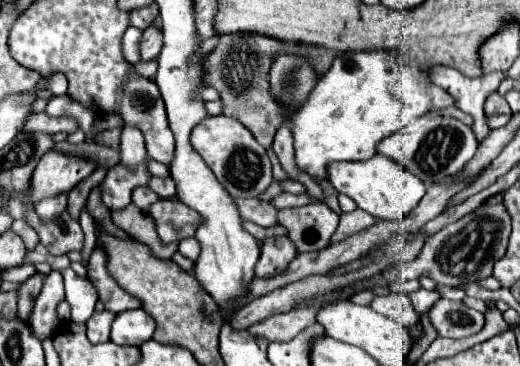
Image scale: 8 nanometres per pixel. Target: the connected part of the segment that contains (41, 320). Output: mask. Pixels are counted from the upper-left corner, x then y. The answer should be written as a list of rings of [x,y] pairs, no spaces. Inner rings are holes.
[[[50,271],[44,279],[44,287],[40,295],[34,301],[34,309],[30,313],[30,327],[38,339],[48,337],[56,325],[58,325],[58,315],[56,307],[58,303],[64,301],[64,281],[60,271]]]

